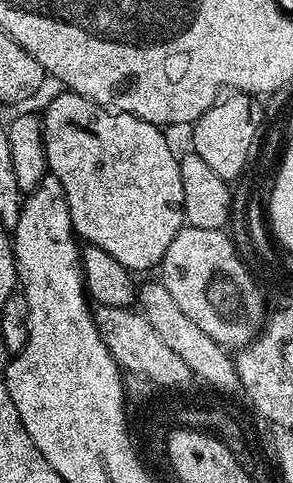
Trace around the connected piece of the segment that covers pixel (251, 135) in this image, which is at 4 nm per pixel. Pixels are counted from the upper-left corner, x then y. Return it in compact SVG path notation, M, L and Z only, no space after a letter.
M232 92L211 105L205 115L193 122L190 130L190 148L201 155L201 159L205 159L205 164L216 175L221 175L221 179L229 183L234 182L234 177L242 175L243 168L255 149L255 140L258 139L259 128L263 125L263 105L259 101L262 100L250 93Z

